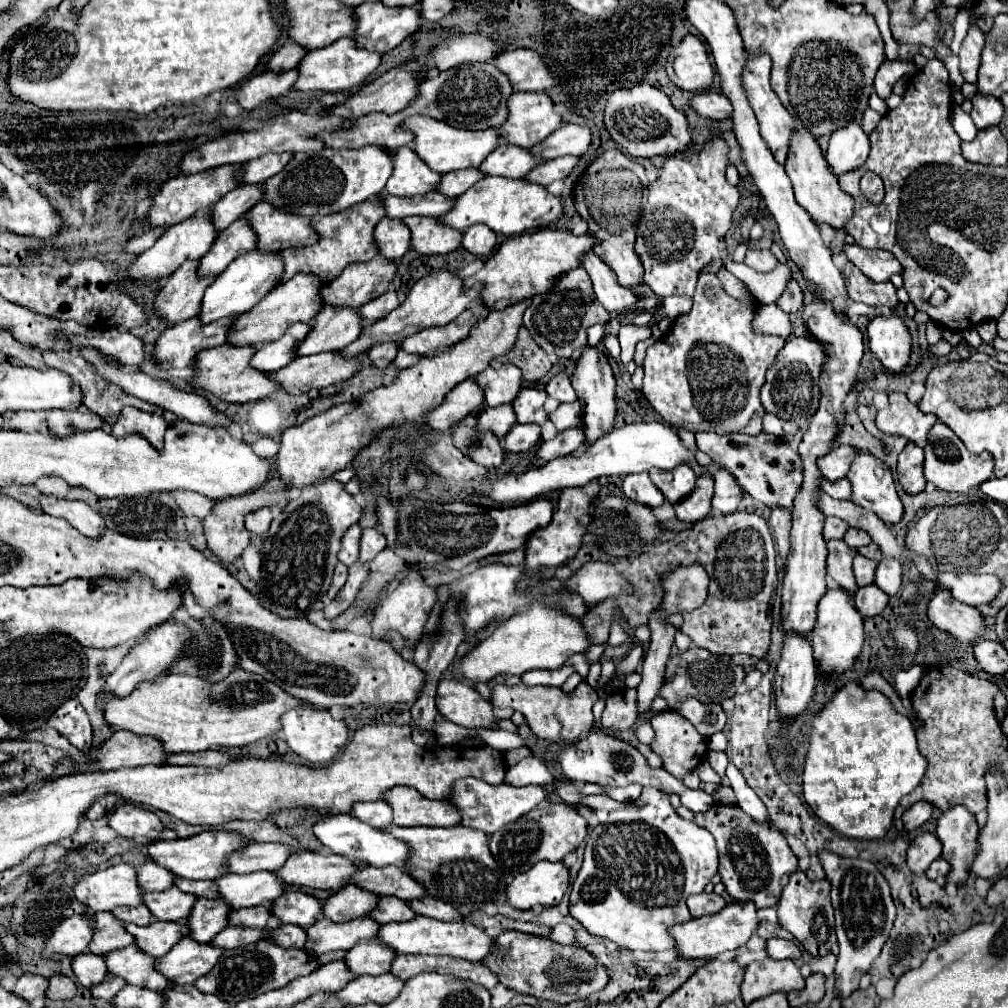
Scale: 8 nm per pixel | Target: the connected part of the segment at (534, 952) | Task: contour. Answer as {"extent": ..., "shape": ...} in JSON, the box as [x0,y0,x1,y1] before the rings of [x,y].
{"extent":[483,931,609,1005],"shape":[[[503,931],[495,937],[497,951],[489,953],[483,961],[509,989],[515,989],[537,999],[547,999],[559,1005],[579,1001],[609,983],[607,969],[597,959],[577,945],[559,945],[545,937],[535,937],[521,931]]]}

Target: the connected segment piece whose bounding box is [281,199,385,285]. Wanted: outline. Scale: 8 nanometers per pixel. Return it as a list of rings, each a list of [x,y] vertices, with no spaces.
[[[379,199],[365,201],[357,207],[351,207],[349,211],[341,211],[337,215],[321,217],[321,219],[311,219],[311,227],[317,229],[317,243],[301,249],[285,249],[281,257],[285,259],[285,271],[281,275],[281,283],[289,281],[297,273],[311,273],[319,277],[321,285],[331,283],[341,275],[341,271],[351,265],[351,263],[367,263],[377,255],[377,247],[373,243],[373,229],[379,223],[383,215],[383,207]]]

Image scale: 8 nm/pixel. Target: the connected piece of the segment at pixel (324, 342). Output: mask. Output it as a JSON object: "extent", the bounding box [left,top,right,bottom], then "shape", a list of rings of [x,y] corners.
{"extent":[295,307,361,357],"shape":[[[325,307],[317,317],[307,337],[297,345],[295,357],[341,351],[361,333],[361,317],[355,309]]]}

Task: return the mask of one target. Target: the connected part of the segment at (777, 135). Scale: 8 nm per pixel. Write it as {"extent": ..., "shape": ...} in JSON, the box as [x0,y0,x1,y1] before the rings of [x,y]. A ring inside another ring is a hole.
{"extent":[743,55,797,165],"shape":[[[757,55],[757,57],[749,57],[745,63],[745,71],[743,71],[743,85],[749,97],[749,103],[755,111],[755,117],[759,121],[761,127],[761,137],[769,143],[769,149],[773,151],[777,163],[785,165],[787,153],[789,153],[789,143],[791,143],[791,135],[797,131],[797,125],[793,121],[793,117],[787,113],[787,109],[781,105],[779,97],[775,95],[775,91],[769,85],[769,73],[771,73],[771,59],[769,55]]]}

